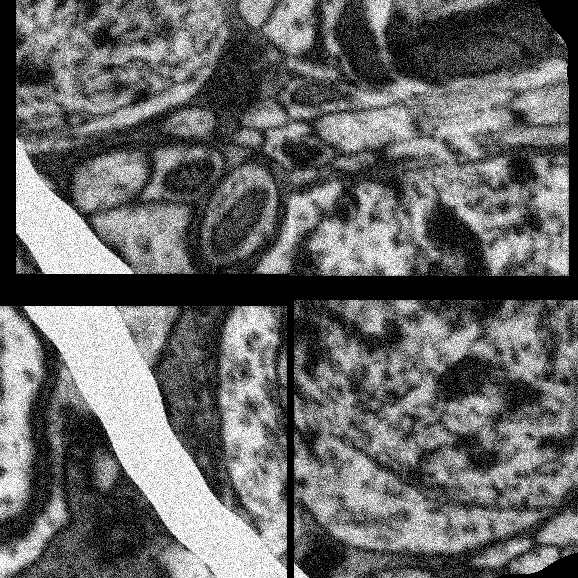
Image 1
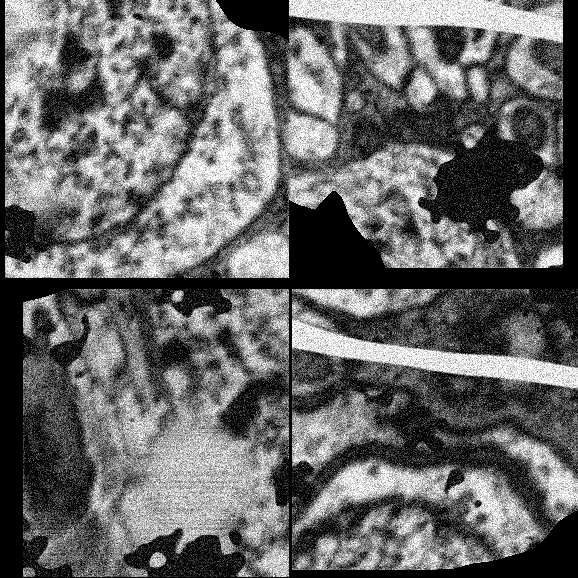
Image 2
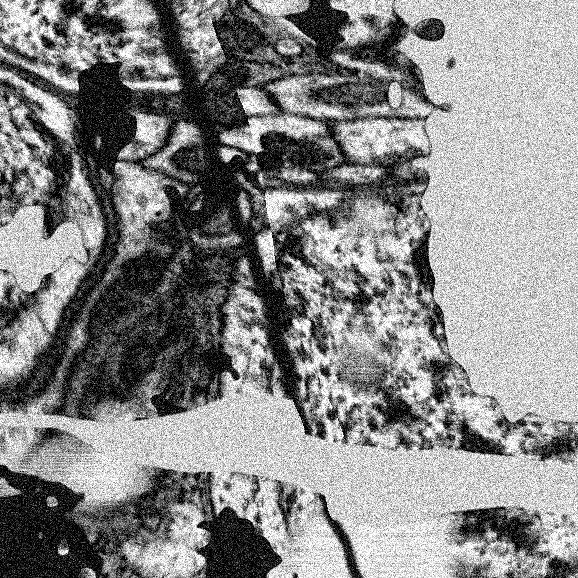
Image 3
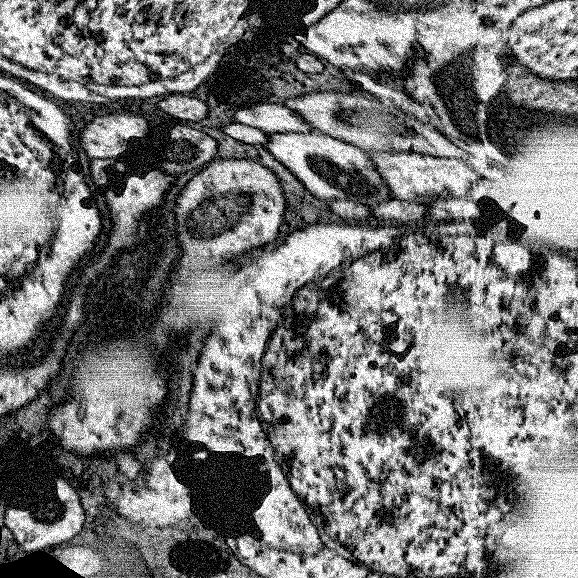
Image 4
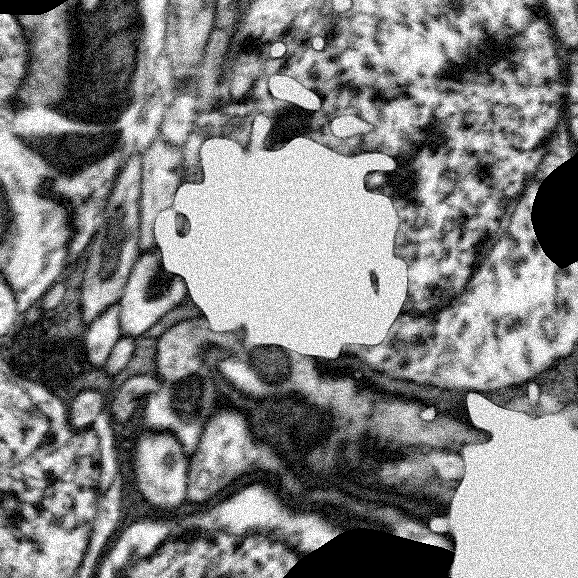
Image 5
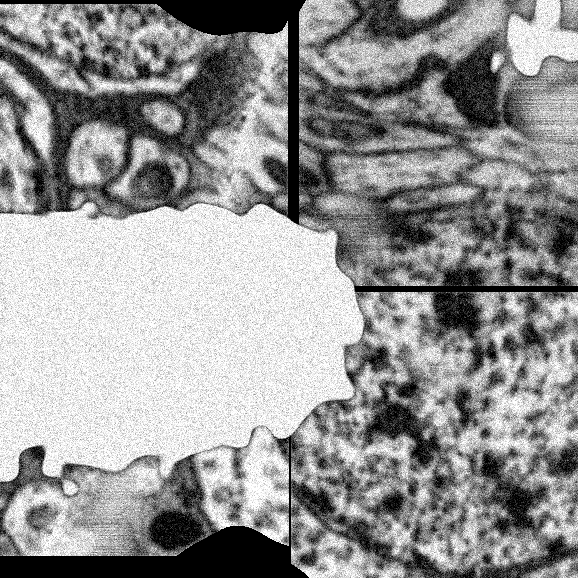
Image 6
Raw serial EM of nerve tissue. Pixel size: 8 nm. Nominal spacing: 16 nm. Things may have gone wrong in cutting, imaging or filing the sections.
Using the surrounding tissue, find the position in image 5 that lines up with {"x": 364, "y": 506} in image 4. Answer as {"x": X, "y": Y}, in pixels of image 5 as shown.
{"x": 474, "y": 193}

